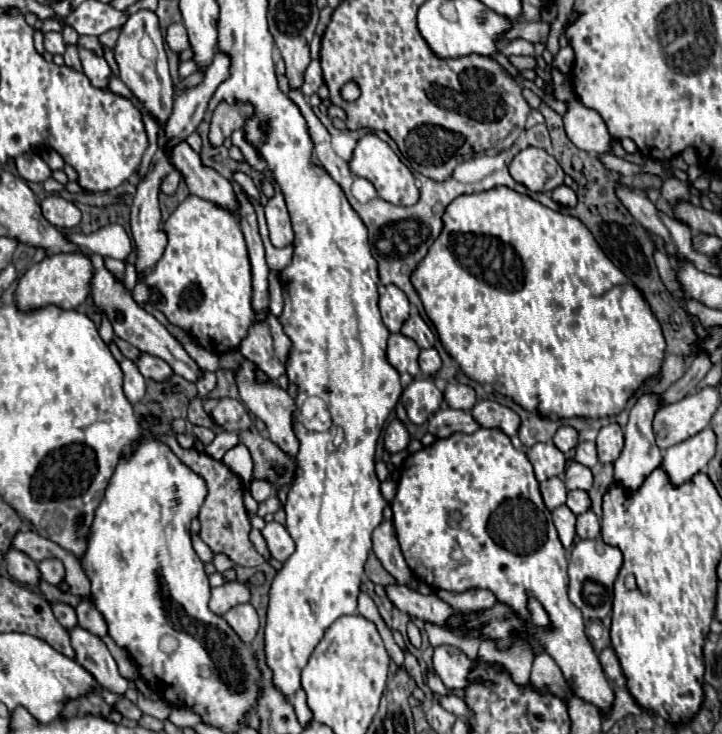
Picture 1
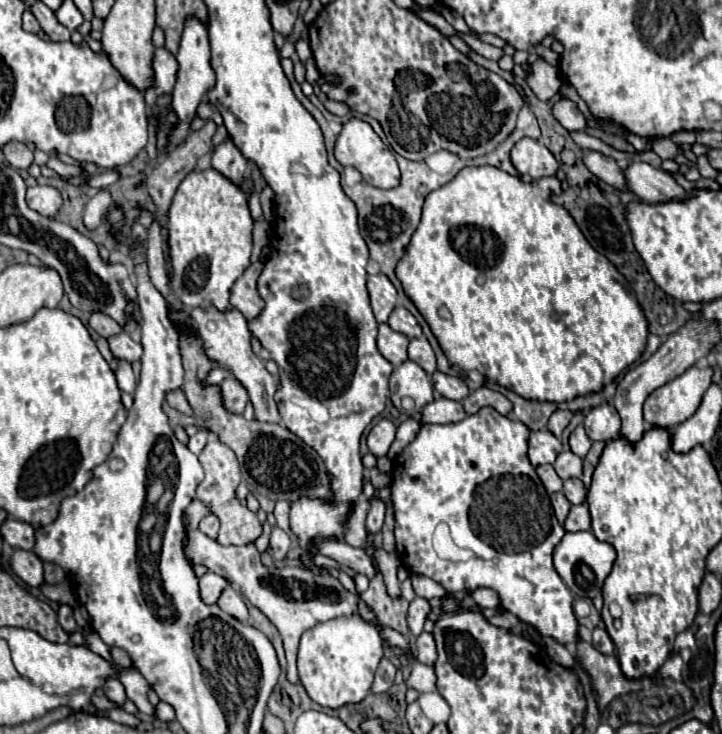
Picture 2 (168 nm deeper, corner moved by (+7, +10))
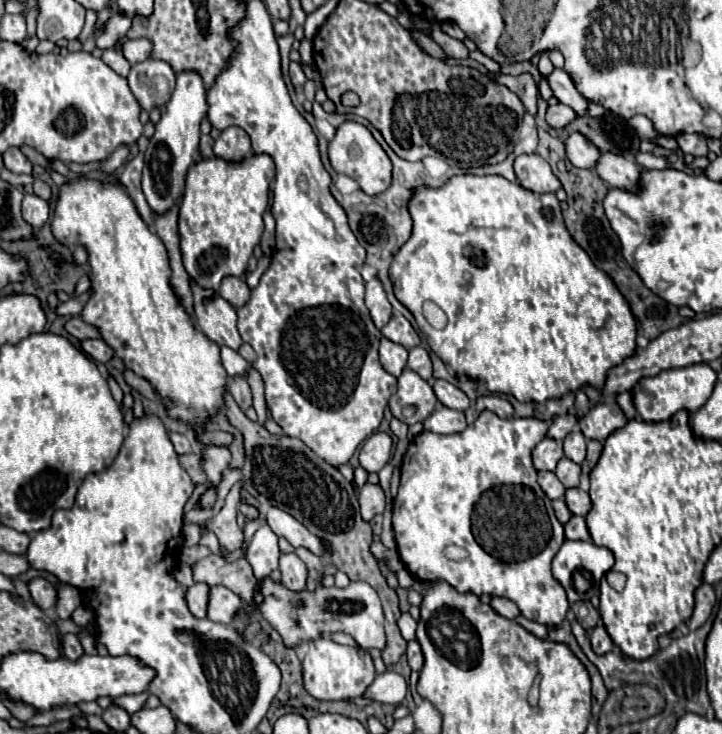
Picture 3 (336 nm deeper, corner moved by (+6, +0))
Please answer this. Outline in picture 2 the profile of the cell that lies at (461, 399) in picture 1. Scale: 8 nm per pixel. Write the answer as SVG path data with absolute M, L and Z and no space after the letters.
M436 371L432 375L432 385L446 399L462 401L468 395L468 387L460 377L452 377L452 375L446 375L446 373L440 373L440 371Z

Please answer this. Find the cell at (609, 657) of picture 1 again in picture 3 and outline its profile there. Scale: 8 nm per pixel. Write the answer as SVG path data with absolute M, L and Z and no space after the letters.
M601 623L591 633L591 645L593 645L593 651L597 655L605 655L605 653L609 653L613 649L613 641L611 641L609 633L605 631L605 627Z

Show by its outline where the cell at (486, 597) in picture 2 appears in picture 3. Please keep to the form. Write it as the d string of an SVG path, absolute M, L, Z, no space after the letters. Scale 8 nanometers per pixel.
M493 597L493 599L491 599L491 607L493 607L499 615L503 615L503 617L507 617L507 619L515 619L515 617L519 615L517 605L515 605L513 601L507 601L505 597Z

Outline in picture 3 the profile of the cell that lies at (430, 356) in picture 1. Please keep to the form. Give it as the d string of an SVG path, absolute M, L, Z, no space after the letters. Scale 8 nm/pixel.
M415 347L409 351L409 361L407 367L413 369L415 373L419 373L425 381L433 379L433 367L431 367L431 359L429 353L423 347Z

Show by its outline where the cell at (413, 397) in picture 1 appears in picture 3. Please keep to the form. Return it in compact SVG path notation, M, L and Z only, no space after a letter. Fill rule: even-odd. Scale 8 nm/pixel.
M405 367L399 377L399 389L389 399L391 413L405 423L417 423L417 421L425 421L433 413L435 403L437 397L431 385L423 381L415 371ZM403 407L413 407L415 409L413 417L403 417Z

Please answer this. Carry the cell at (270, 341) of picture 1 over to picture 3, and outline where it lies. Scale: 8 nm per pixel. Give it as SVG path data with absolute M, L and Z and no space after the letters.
M225 277L223 285L219 287L219 295L233 307L243 307L251 297L251 289L239 277Z

